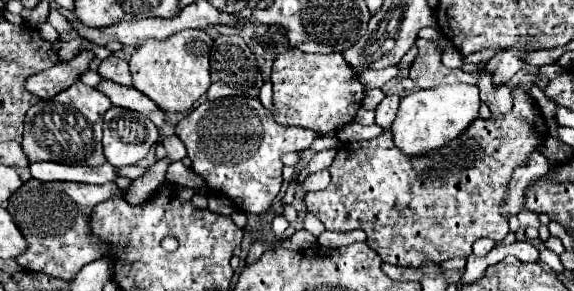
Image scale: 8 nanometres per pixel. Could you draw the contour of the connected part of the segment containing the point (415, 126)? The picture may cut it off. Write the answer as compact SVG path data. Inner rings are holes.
M445 84L427 90L415 90L401 100L397 118L391 124L393 142L407 156L427 154L429 150L437 150L457 138L465 126L479 114L479 88L475 84Z

